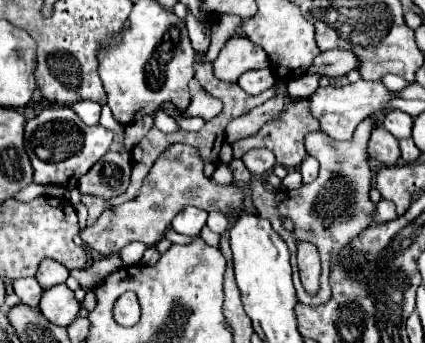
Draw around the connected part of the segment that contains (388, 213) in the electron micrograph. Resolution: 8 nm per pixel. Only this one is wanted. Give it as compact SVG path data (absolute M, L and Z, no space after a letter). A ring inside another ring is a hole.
M381 200L379 204L377 204L377 212L375 212L375 222L389 222L389 220L395 220L397 218L397 214L395 214L395 206L393 206L393 202L389 202L389 200Z

